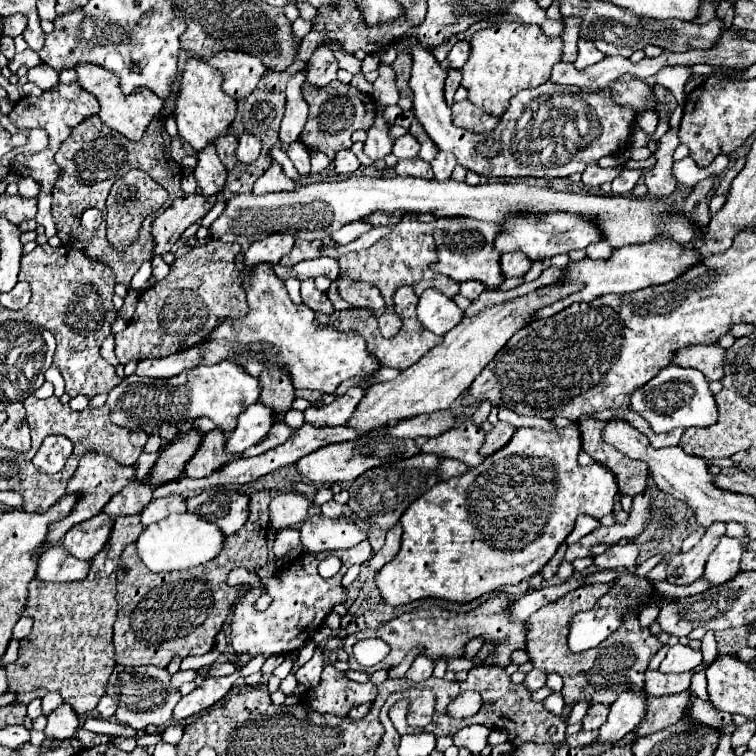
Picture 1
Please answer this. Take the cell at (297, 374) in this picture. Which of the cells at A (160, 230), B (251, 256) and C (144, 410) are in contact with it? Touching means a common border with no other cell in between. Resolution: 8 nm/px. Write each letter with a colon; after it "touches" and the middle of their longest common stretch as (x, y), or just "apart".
A: apart
B: touches (259, 263)
C: touches (197, 365)

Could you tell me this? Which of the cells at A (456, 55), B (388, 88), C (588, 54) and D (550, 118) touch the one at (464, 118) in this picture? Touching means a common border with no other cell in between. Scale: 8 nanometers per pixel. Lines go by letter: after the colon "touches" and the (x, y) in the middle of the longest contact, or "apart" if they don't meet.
A: apart
B: apart
C: apart
D: touches (469, 129)

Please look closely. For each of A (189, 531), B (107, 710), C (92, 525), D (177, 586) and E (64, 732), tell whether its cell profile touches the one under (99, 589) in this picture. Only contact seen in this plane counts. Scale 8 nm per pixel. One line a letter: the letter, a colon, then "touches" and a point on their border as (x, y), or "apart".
A: touches (139, 535)
B: touches (98, 700)
C: touches (106, 540)
D: touches (117, 602)
E: touches (73, 710)

